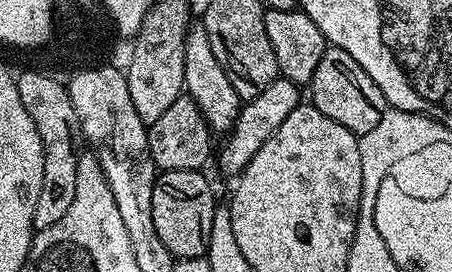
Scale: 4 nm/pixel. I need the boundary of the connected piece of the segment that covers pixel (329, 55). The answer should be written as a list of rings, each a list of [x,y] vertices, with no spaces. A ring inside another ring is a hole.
[[[335,47],[325,48],[318,68],[314,70],[311,89],[310,103],[313,107],[357,135],[371,131],[386,112],[386,102],[382,91],[378,91],[378,83],[374,83],[374,79],[370,79],[370,75],[366,75],[366,71],[362,71],[362,67],[358,67],[358,63],[346,55],[346,51]]]

